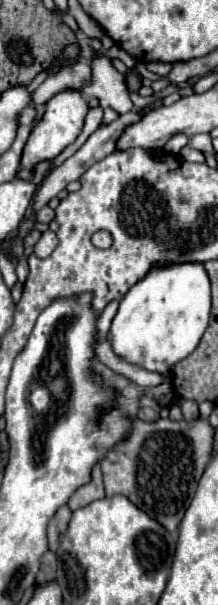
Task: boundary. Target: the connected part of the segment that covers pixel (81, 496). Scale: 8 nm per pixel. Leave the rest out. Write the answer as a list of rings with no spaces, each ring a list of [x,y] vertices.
[[[99,463],[93,467],[93,479],[91,479],[91,483],[87,483],[87,485],[83,485],[83,487],[79,487],[75,493],[73,493],[73,497],[69,499],[69,509],[71,511],[75,511],[75,509],[79,509],[79,507],[85,507],[85,505],[89,505],[91,501],[97,501],[97,499],[103,499],[105,497],[105,493],[103,493],[103,479],[101,479],[101,471],[99,471],[101,467],[99,467]]]

